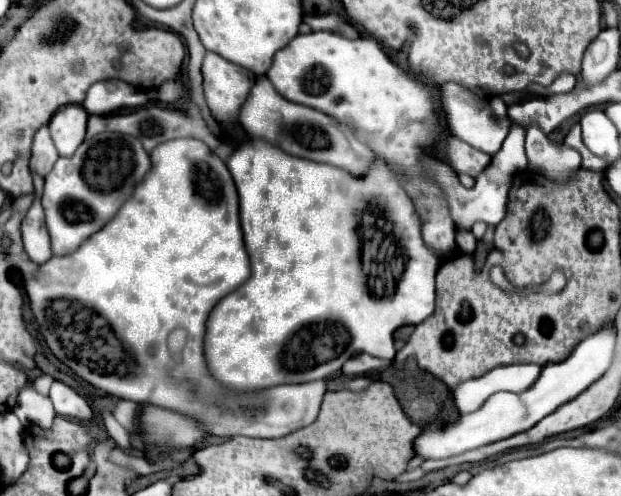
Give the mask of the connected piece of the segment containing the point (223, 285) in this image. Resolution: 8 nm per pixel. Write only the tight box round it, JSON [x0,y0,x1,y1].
[25,139,327,439]

